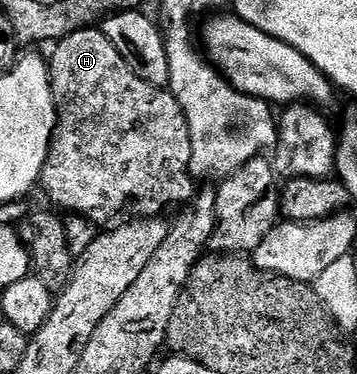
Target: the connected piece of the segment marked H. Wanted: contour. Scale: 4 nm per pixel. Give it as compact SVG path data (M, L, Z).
M101 28L74 31L58 40L54 48L48 54L48 65L58 122L50 137L40 179L41 189L46 189L50 197L49 205L79 214L95 224L113 223L113 218L129 206L138 216L158 216L169 206L185 207L196 193L196 182L190 172L192 136L188 132L188 120L169 89L140 80L124 64L124 56L112 48Z

